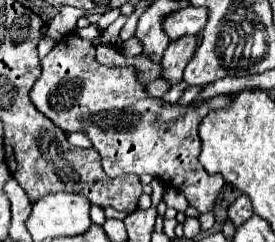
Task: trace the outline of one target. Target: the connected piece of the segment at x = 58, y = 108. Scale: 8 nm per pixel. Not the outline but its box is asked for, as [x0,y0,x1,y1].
[30,35,234,213]

